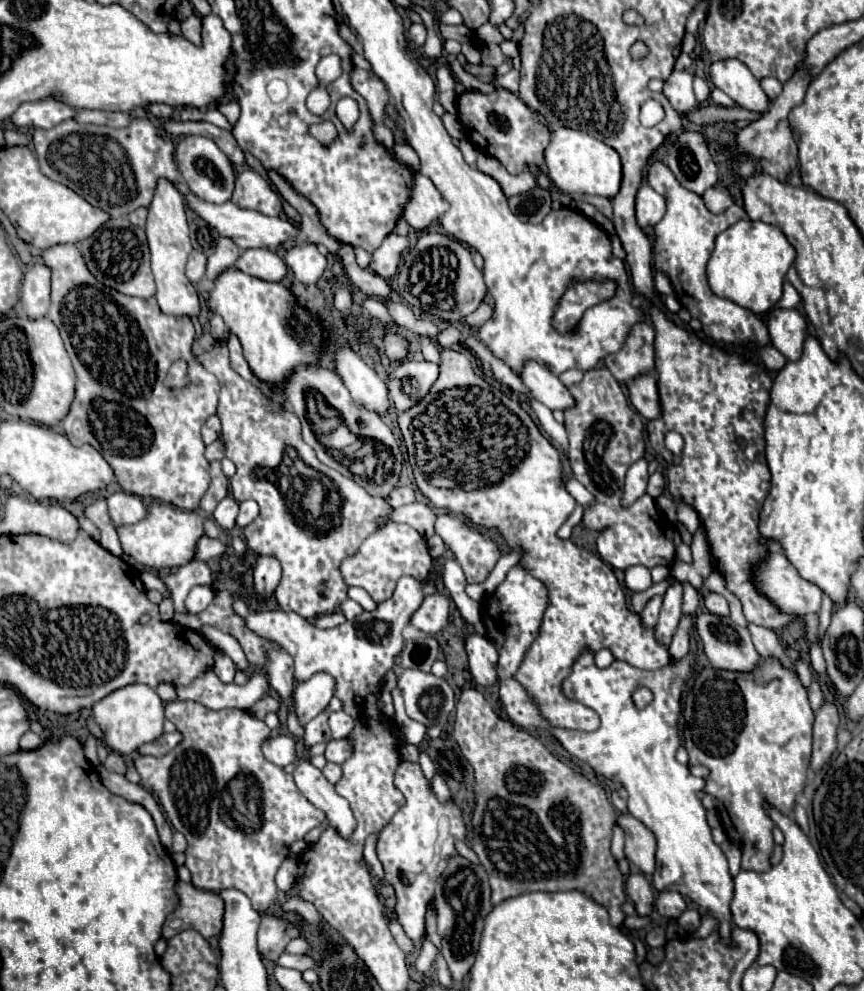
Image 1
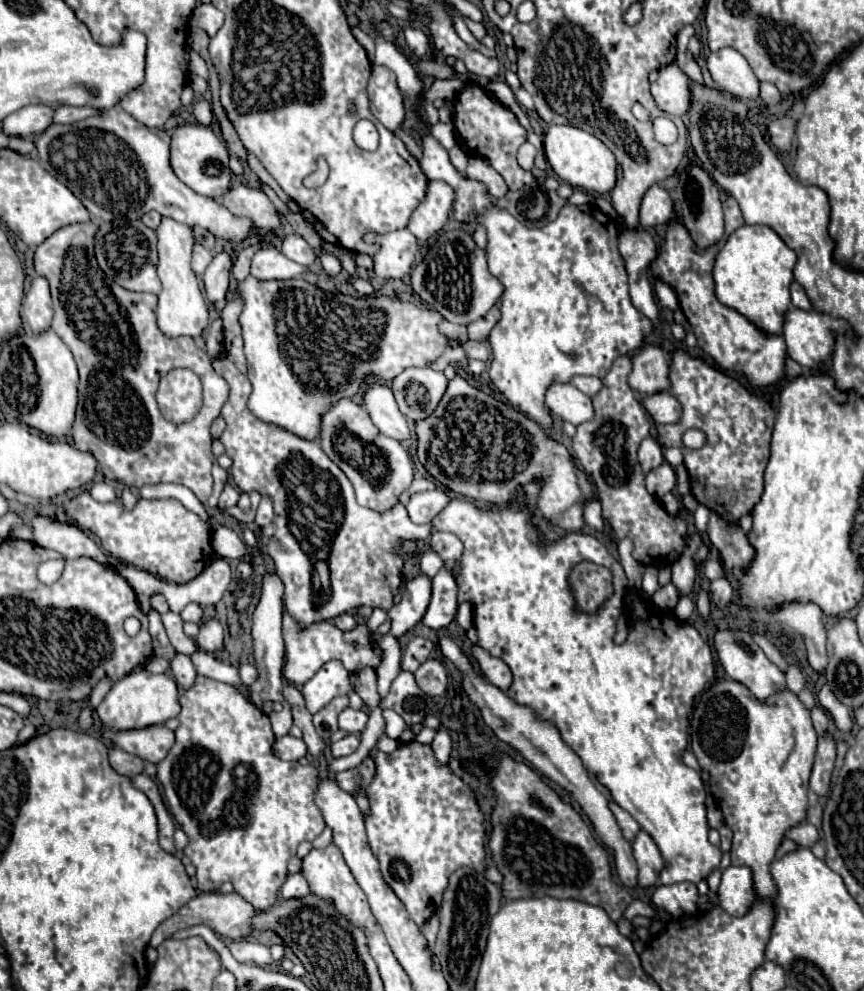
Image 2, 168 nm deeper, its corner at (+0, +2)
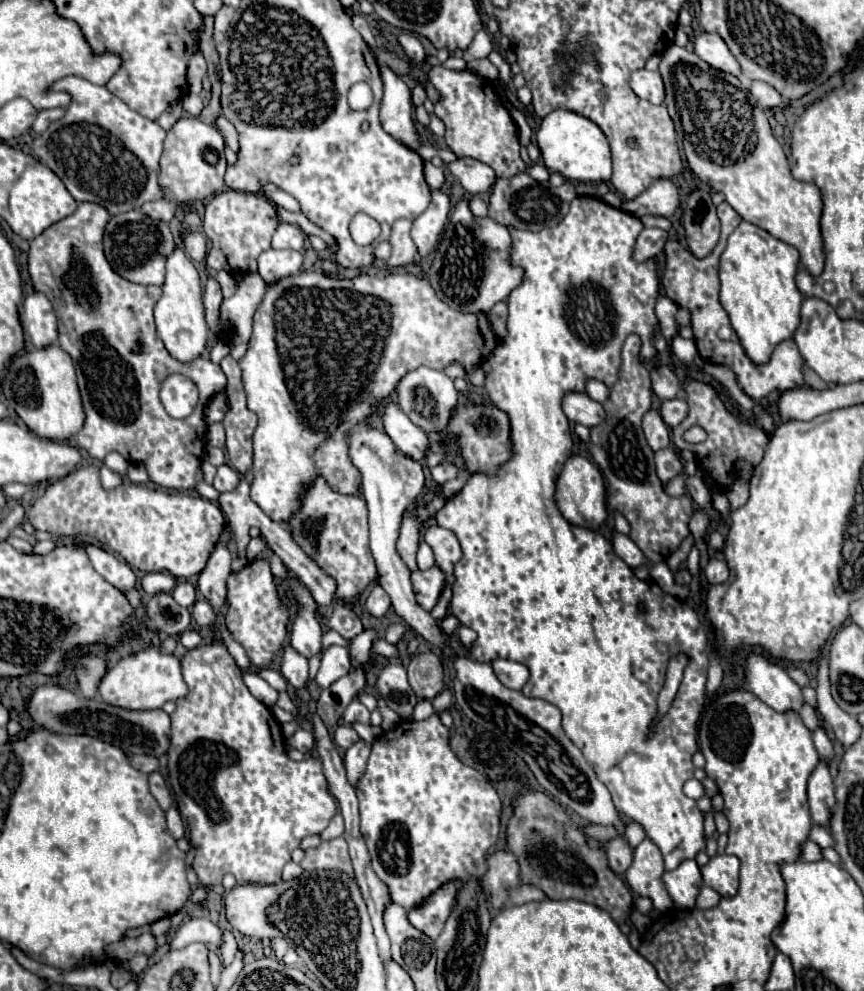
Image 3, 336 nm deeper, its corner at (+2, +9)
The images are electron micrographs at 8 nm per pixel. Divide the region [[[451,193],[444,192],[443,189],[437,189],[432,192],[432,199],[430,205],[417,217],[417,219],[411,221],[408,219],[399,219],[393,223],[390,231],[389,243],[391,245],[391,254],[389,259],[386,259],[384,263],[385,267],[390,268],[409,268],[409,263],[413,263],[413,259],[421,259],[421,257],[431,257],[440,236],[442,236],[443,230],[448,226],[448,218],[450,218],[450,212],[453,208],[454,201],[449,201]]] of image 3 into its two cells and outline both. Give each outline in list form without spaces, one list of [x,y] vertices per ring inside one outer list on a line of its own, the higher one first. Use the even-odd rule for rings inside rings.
[[[437,189],[432,192],[430,205],[412,221],[410,235],[415,243],[417,257],[431,257],[443,230],[448,226],[448,218],[453,208],[454,201],[449,201],[451,193],[444,192],[443,189]]]
[[[402,218],[393,223],[388,240],[391,254],[384,263],[385,267],[409,268],[409,263],[413,263],[413,259],[418,259],[416,246],[410,235],[411,229],[411,220]]]

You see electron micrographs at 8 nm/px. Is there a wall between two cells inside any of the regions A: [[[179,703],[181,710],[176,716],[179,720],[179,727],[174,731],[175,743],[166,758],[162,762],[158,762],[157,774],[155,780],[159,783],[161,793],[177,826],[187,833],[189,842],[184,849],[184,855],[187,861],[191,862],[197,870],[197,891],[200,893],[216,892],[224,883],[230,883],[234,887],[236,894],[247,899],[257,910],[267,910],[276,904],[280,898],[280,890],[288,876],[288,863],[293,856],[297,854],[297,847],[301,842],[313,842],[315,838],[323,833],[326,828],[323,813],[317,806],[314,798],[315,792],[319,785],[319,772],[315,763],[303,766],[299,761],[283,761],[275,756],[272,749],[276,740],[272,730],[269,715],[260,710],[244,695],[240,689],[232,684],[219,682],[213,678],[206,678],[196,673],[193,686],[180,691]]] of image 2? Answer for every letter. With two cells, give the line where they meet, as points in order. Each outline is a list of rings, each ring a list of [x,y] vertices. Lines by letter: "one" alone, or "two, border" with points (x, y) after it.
A: one

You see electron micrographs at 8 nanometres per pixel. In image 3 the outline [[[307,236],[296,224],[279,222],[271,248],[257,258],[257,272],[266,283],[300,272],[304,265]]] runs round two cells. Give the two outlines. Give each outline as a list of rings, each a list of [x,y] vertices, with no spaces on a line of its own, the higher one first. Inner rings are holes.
[[[279,222],[279,226],[272,237],[272,249],[291,249],[303,253],[307,245],[307,236],[299,226],[296,224]]]
[[[269,248],[257,258],[257,272],[266,283],[278,281],[282,277],[300,272],[304,265],[304,254],[291,249]]]

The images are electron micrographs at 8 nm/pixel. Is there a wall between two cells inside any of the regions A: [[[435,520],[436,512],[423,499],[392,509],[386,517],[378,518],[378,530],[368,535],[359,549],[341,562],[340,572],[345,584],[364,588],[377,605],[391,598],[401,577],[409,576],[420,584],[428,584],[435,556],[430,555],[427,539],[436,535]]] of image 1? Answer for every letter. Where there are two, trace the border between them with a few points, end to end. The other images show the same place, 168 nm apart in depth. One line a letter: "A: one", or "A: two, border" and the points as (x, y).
A: two, border (378, 528), (389, 520), (404, 522), (414, 527), (426, 539)

